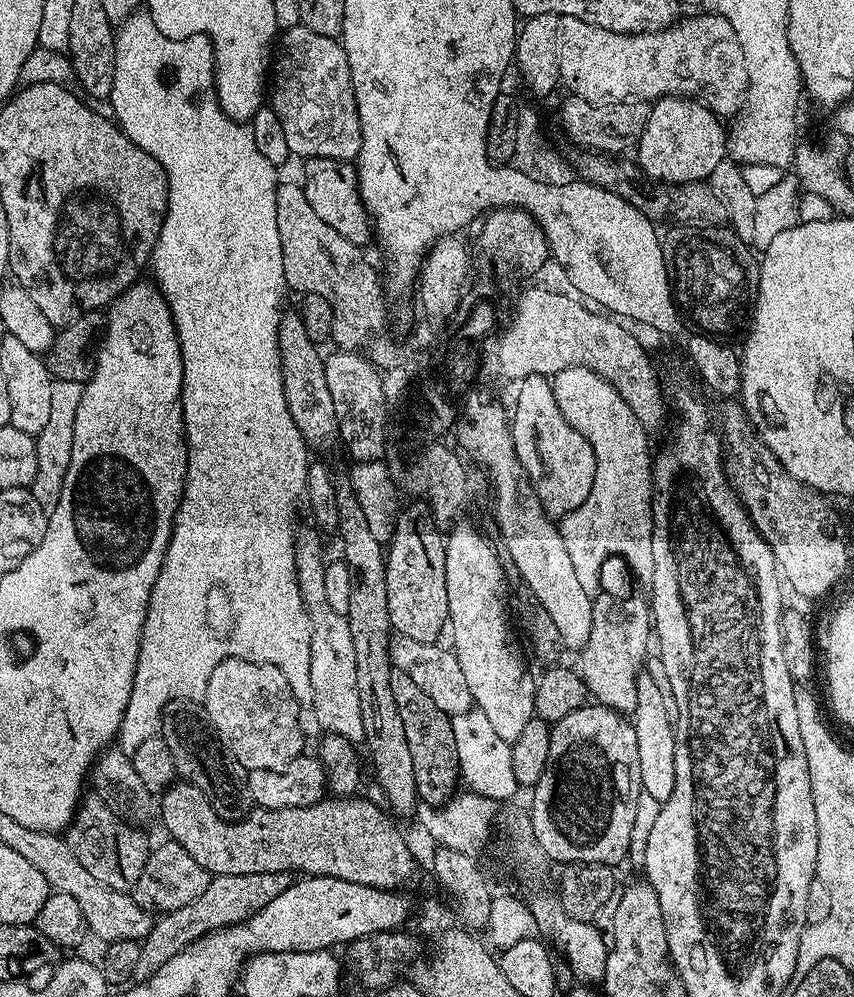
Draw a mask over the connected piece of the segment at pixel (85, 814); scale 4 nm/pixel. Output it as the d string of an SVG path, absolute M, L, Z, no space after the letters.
M88 795L83 797L76 815L72 817L72 822L66 829L70 850L74 858L82 862L83 868L95 880L102 882L102 886L110 886L110 890L131 893L148 861L150 843L148 844L147 838L136 829L139 827L117 816L99 796Z

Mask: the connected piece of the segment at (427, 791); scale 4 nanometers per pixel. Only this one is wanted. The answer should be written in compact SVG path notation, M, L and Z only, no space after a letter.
M393 670L390 674L390 690L394 690L394 702L406 730L406 742L410 746L410 758L414 758L416 791L425 804L441 805L457 795L456 782L461 779L458 752L455 750L452 716L434 704L429 694L421 689L408 674Z

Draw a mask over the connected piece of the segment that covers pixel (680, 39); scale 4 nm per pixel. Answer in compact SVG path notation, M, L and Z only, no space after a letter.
M703 15L692 16L689 20L681 18L672 27L642 33L614 33L576 17L562 16L558 46L560 84L568 87L571 95L593 102L655 102L664 96L681 94L686 98L702 98L703 103L721 118L735 117L742 108L742 94L748 90L746 58L742 58L742 46L738 46L734 26L721 16Z

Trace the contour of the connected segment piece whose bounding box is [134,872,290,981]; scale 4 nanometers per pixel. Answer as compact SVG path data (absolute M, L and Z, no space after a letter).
M267 872L266 874L246 874L245 876L212 876L208 881L206 890L194 898L186 906L182 906L173 912L165 912L153 923L148 935L140 944L138 954L138 967L134 970L137 981L145 980L155 974L174 954L194 943L198 938L210 934L219 928L229 928L235 924L241 924L246 918L250 918L266 902L274 902L282 890L286 890L290 883L287 872Z

